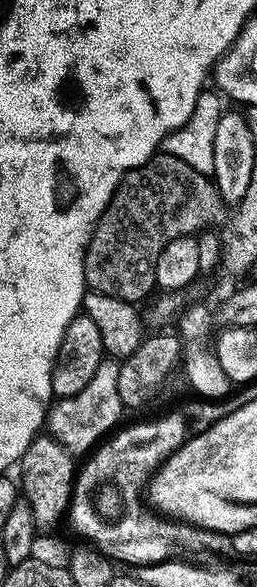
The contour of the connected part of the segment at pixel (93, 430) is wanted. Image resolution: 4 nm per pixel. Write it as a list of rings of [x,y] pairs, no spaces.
[[[109,356],[103,357],[100,368],[96,368],[96,376],[88,380],[88,388],[84,388],[84,392],[76,392],[76,396],[71,398],[57,399],[51,405],[48,411],[48,430],[50,426],[49,433],[65,450],[75,456],[85,455],[93,451],[123,421],[124,407],[120,400],[119,381],[119,363]]]

